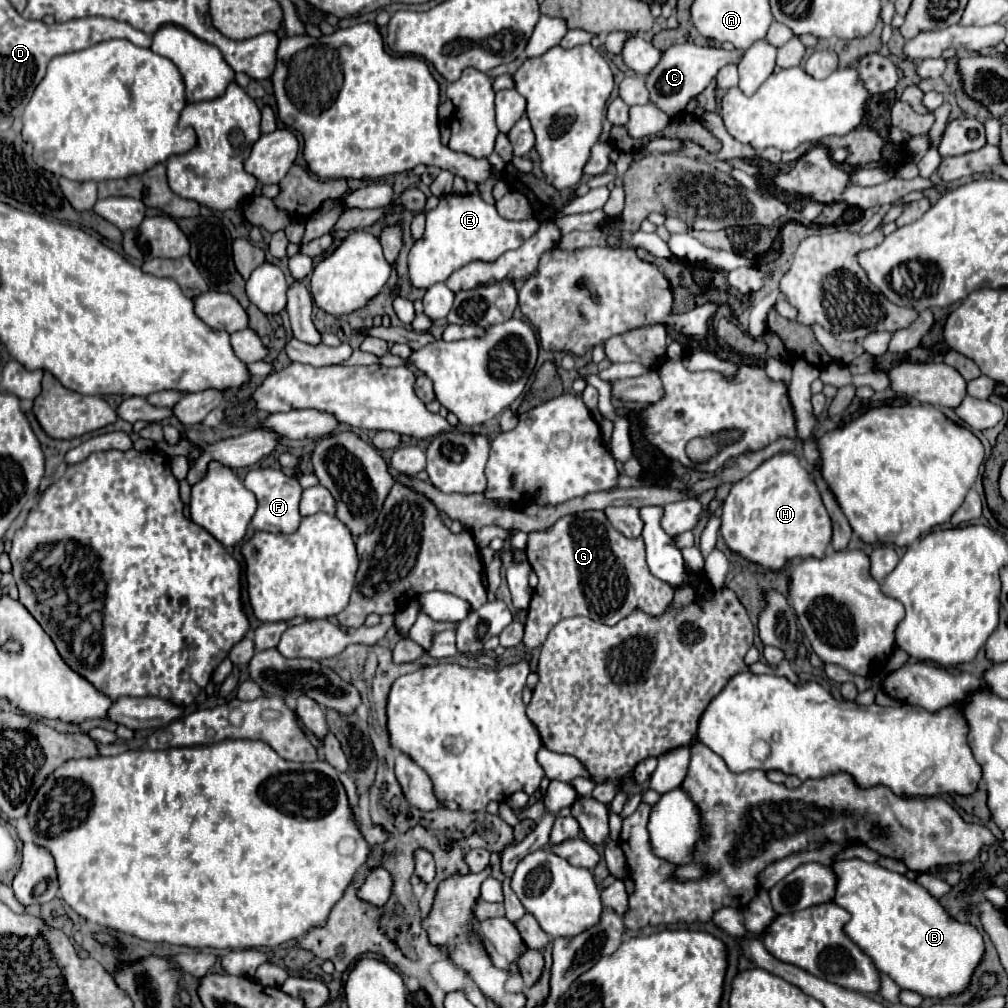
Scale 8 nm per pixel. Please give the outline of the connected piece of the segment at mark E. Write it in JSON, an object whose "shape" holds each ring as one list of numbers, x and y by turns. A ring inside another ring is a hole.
{"shape":[[443,195,439,205,427,213,427,227,423,239,415,241,409,251,409,275,411,285,417,289,429,289,439,281,447,281,449,275,471,261,497,261,505,251,517,249,523,241,535,235,539,229,537,219,509,221,503,219,495,205,485,203,479,195]]}

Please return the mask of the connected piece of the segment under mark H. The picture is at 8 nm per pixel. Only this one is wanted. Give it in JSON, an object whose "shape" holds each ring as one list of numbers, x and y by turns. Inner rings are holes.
{"shape":[[779,453,733,485,721,507,721,537,731,553,781,571,793,559,827,555,831,519,809,471,793,453]]}

